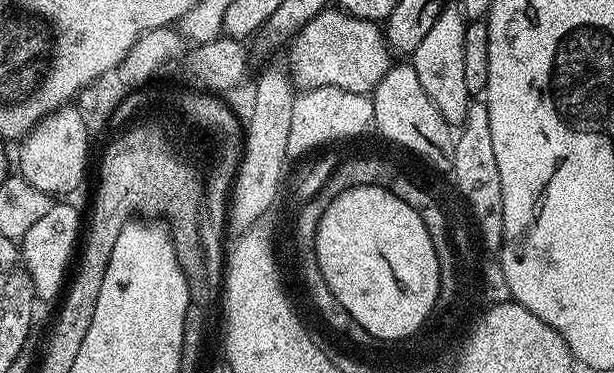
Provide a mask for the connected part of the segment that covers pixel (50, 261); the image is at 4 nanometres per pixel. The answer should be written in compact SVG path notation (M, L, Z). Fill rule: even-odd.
M54 202L51 210L47 210L47 214L43 214L43 218L39 218L39 222L35 222L35 226L31 226L19 241L21 263L29 273L33 291L40 299L42 296L45 300L56 301L62 295L67 284L67 273L79 244L79 233L83 228L83 216L77 213L76 206L61 203L65 202Z

